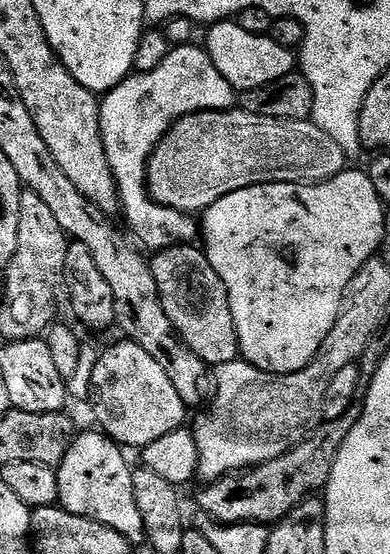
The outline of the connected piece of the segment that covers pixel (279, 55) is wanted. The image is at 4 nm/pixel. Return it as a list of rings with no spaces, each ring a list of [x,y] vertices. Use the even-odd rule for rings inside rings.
[[[235,20],[212,23],[208,30],[203,48],[211,56],[211,64],[215,64],[219,76],[223,76],[223,80],[227,80],[234,90],[258,90],[288,79],[294,73],[294,51],[279,47],[267,36],[251,36],[251,32],[243,32]]]

